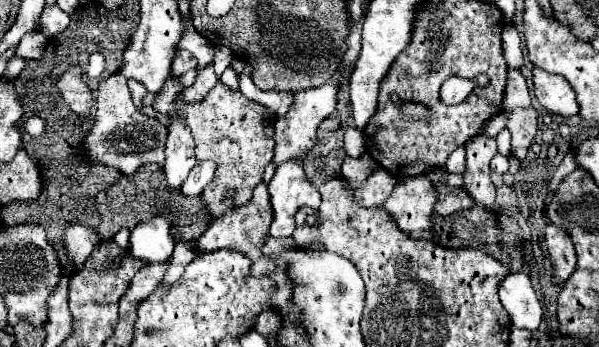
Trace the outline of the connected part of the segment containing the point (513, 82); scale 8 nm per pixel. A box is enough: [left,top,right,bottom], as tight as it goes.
[503,67,531,109]

